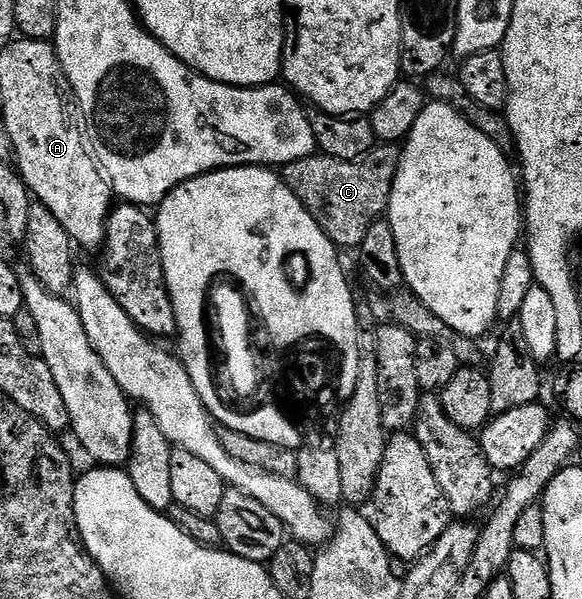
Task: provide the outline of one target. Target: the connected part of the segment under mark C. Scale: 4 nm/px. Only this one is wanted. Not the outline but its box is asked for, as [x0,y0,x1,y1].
[285,144,402,248]

